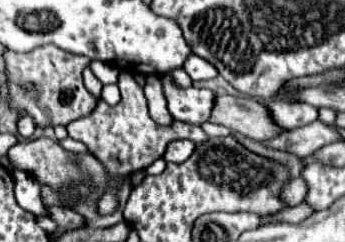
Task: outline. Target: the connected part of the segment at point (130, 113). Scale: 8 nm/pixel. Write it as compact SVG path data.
M122 71L120 79L118 79L118 85L120 85L122 101L116 107L110 107L110 105L106 105L100 99L96 109L94 109L94 113L90 113L84 119L72 121L66 127L68 135L72 139L76 139L76 141L82 141L88 147L88 153L94 155L106 169L108 185L106 185L106 191L98 199L98 215L108 215L108 213L116 211L116 193L118 193L118 187L122 185L122 181L128 175L132 175L136 171L142 171L148 165L152 165L156 159L164 157L166 147L168 147L170 141L190 139L196 145L208 141L208 135L200 127L194 127L194 125L188 125L188 123L176 120L169 126L161 126L158 123L154 123L152 117L148 115L148 105L146 105L144 91L132 79L130 73Z

